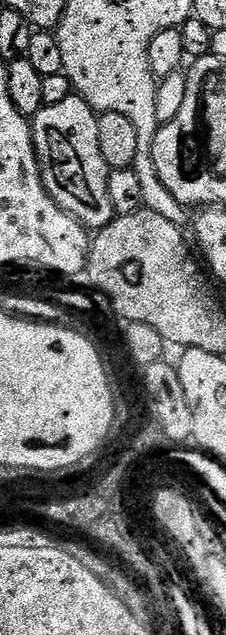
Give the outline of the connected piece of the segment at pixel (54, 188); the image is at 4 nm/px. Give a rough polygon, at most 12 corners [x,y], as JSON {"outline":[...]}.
{"outline":[[97,110],[30,121],[46,191],[89,231],[117,216]]}

